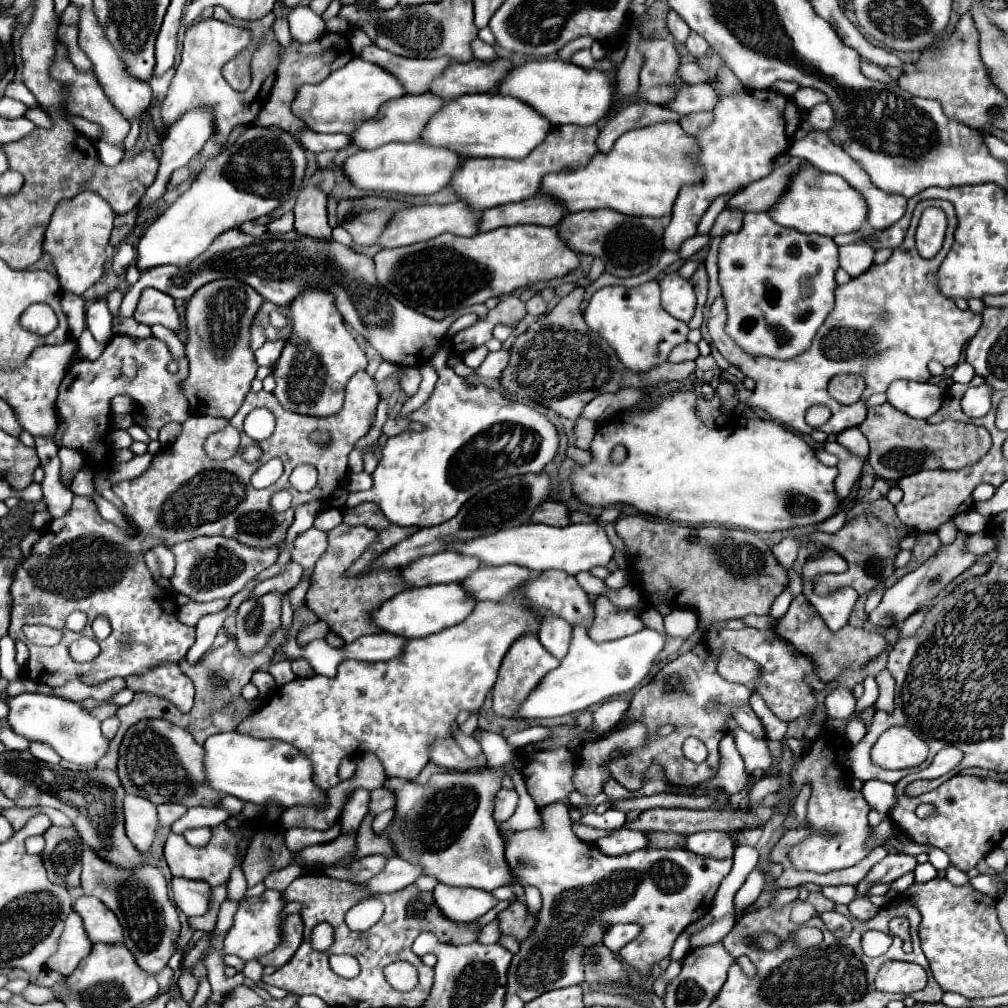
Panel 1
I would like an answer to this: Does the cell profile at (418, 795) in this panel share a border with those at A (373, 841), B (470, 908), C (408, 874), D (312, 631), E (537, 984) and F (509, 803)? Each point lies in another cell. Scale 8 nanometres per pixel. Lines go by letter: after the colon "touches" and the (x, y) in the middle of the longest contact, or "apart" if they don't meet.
A: touches (390, 841)
B: touches (465, 886)
C: touches (413, 863)
D: apart
E: touches (508, 863)
F: touches (493, 807)

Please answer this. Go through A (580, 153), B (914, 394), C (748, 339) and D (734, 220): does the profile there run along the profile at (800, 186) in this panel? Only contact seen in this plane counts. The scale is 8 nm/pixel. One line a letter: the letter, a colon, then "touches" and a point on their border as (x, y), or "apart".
A: apart
B: apart
C: touches (795, 228)
D: apart

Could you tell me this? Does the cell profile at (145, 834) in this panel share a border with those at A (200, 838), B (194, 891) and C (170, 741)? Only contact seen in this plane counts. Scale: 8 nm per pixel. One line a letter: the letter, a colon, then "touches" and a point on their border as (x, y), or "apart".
A: apart
B: apart
C: touches (143, 797)

